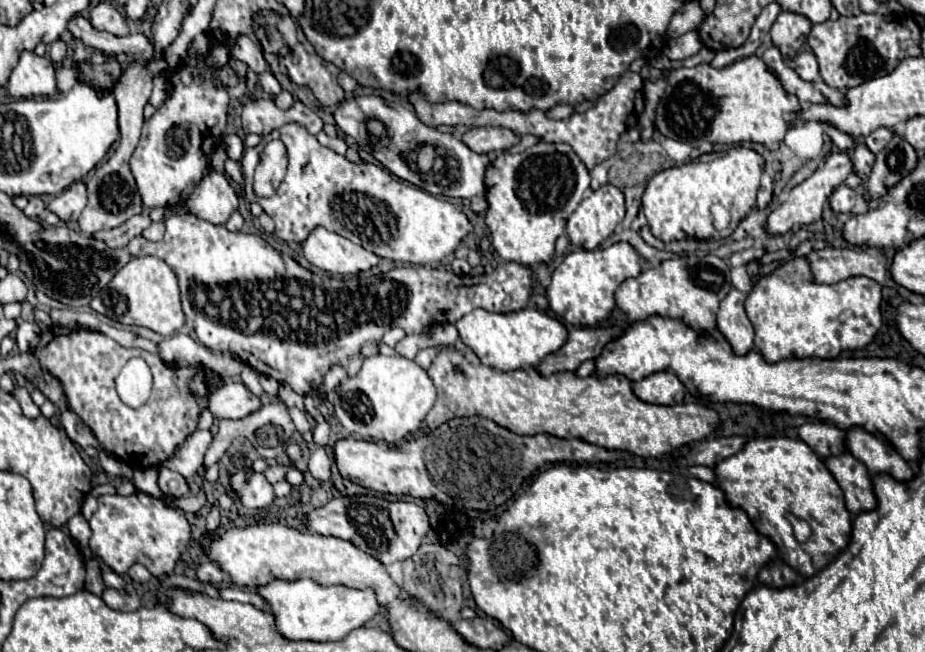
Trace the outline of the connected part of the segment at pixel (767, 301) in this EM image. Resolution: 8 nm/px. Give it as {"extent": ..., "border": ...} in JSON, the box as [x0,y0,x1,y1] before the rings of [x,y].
{"extent":[745,256,883,360],"border":[[[795,256],[751,286],[745,312],[755,328],[755,346],[765,360],[829,360],[843,350],[857,350],[873,340],[883,322],[881,298],[881,284],[867,276],[851,276],[837,284],[815,284],[809,260]]]}

